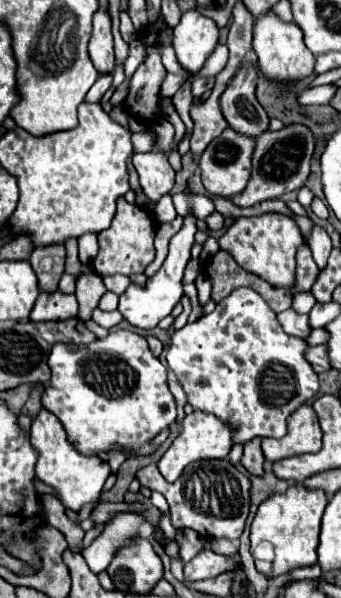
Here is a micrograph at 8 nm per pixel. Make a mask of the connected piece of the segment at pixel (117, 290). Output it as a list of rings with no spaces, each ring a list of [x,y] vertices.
[[[104,276],[102,278],[104,280],[104,284],[106,284],[106,288],[110,290],[110,292],[114,292],[114,294],[124,294],[126,292],[126,288],[130,286],[130,278],[126,278],[126,276]]]

